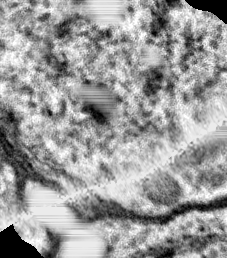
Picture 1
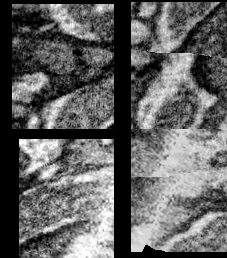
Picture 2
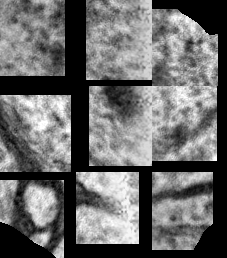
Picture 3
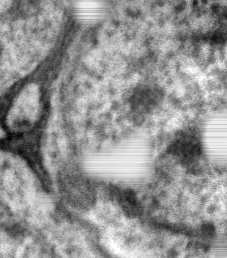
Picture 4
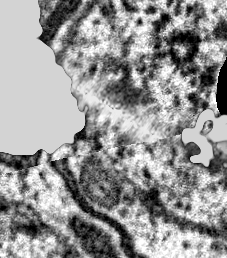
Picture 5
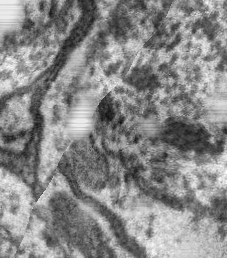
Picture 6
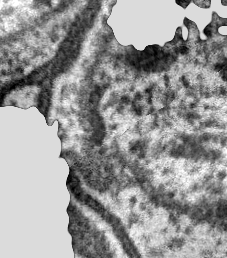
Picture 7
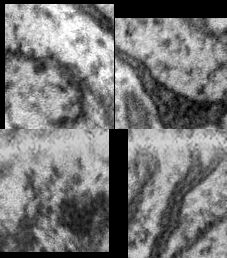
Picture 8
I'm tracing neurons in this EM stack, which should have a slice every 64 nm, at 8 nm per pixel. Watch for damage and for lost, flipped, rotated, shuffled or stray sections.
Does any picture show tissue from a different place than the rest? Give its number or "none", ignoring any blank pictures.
2

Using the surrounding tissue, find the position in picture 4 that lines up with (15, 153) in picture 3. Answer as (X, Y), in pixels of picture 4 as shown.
(50, 48)

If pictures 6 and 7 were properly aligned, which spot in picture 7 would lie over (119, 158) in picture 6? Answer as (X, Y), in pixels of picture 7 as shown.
(129, 170)

